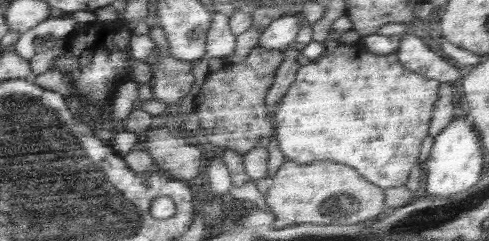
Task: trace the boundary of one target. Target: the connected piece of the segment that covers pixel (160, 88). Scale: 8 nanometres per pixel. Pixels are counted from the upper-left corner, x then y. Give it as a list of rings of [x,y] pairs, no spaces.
[[[157,48],[143,62],[157,66],[152,69],[155,73],[155,85],[152,88],[153,98],[165,104],[173,104],[185,98],[191,90],[195,77],[192,68],[194,62],[175,58],[173,54],[165,55],[163,59],[159,57]]]

